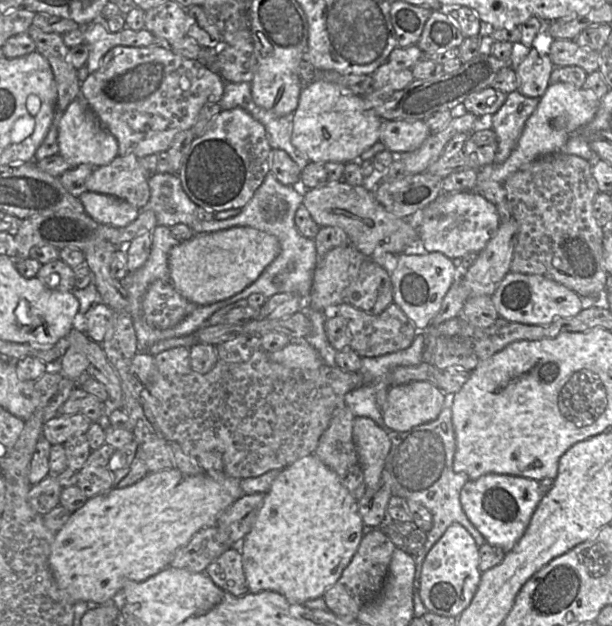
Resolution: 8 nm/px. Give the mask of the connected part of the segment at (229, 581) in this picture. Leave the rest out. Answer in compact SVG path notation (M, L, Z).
M232 547L216 558L205 574L222 590L235 596L248 592L239 547Z

